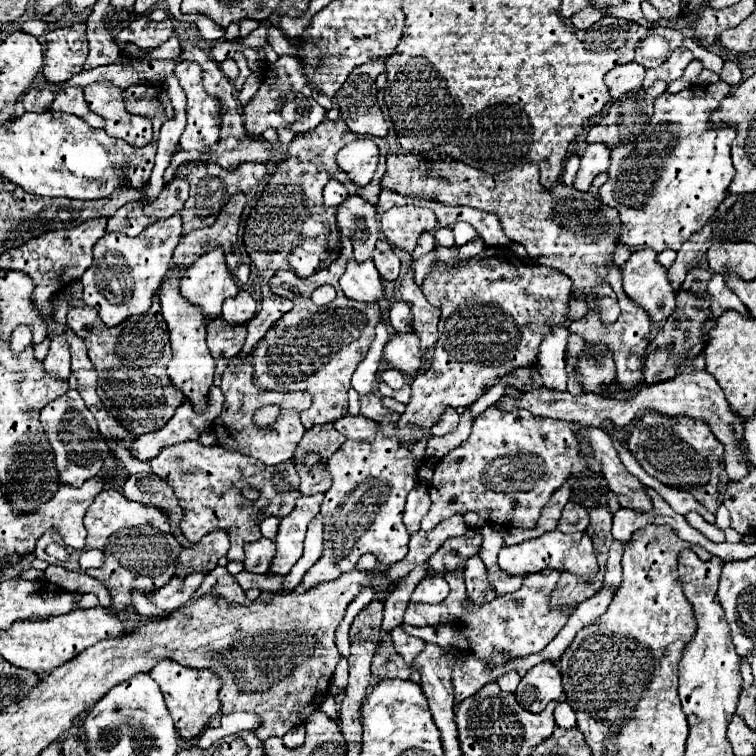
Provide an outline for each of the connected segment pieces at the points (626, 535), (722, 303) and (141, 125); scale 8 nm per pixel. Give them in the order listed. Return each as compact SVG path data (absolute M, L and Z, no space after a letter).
M619 508L613 514L613 538L617 538L619 542L627 542L635 530L647 524L657 524L657 520L653 520L651 514L641 514L631 508Z
M713 274L709 284L707 284L707 292L711 296L711 312L713 316L721 316L725 310L737 310L737 312L743 312L747 314L747 308L745 304L735 296L735 292L731 292L727 286L725 286L725 280L721 274Z
M101 82L85 86L83 90L89 108L105 118L105 132L109 136L127 140L135 147L143 147L151 140L151 122L141 116L131 116L123 108L119 88Z

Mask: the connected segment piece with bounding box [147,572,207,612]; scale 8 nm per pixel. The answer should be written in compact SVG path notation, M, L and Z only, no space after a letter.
M195 572L195 574L189 574L187 578L177 578L173 576L173 580L169 584L165 584L165 588L149 594L147 598L161 610L175 610L183 604L187 604L191 600L191 594L197 592L197 588L201 586L203 578L205 578L207 572Z

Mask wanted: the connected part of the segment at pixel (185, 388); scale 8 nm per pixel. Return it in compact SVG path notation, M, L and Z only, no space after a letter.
M173 268L171 274L159 288L161 314L167 322L167 330L171 334L171 350L173 350L173 358L167 368L167 376L191 400L195 410L201 412L203 404L205 404L205 396L213 384L215 360L209 354L209 348L205 344L205 318L203 318L203 312L199 312L201 308L197 304L191 304L187 298L183 298L183 294L179 290L181 276L183 276L183 270Z

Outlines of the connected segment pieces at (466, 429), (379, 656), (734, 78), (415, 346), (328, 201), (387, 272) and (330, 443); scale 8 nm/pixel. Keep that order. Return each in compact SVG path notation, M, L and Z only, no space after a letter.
M461 414L461 422L453 434L449 434L445 438L431 438L429 440L427 456L429 458L443 458L447 452L457 448L471 434L471 426L473 426L473 422L471 422L469 414Z
M387 636L387 640L383 642L383 648L379 648L373 656L373 674L377 678L409 678L411 670L407 668L407 664L403 662L403 658L395 652L393 644L391 644L391 638Z
M725 60L723 62L723 70L719 74L719 78L731 86L737 86L741 82L741 70L733 60Z
M395 334L383 350L383 360L407 376L415 376L425 368L419 360L419 338L415 334Z
M331 178L331 180L325 184L325 190L323 190L323 206L325 206L325 208L339 206L345 198L347 198L347 188L345 188L339 180Z
M379 240L377 246L375 246L375 252L373 252L373 262L381 274L381 278L385 280L397 280L399 276L399 256L397 256L397 250L387 242L387 240Z
M317 424L309 430L305 430L299 446L297 446L297 464L303 462L303 452L313 450L319 452L323 458L333 456L333 452L337 452L337 448L345 442L347 438L343 434L339 434L333 424Z

